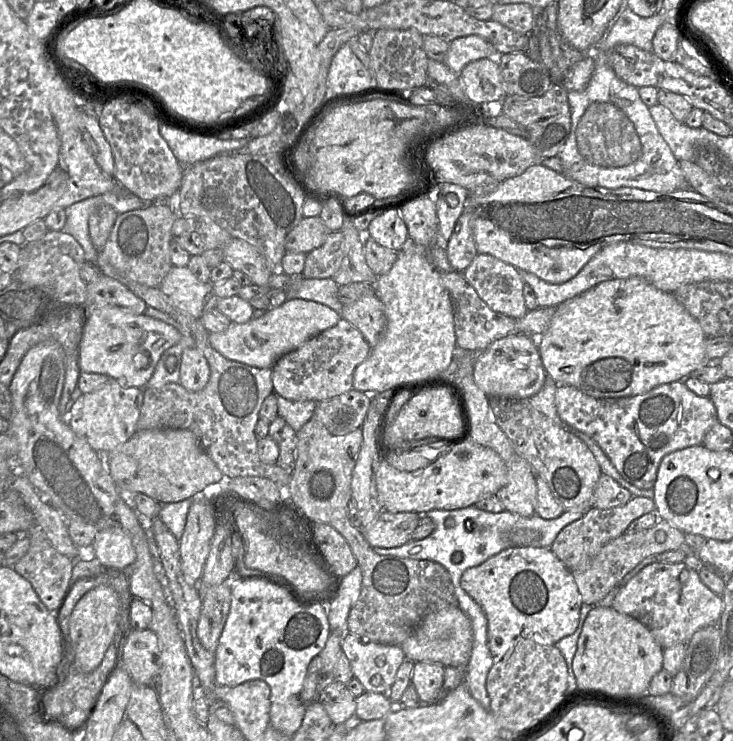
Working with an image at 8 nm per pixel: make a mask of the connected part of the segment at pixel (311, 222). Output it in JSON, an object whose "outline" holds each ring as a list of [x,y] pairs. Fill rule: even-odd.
{"outline":[[[320,216],[303,217],[284,241],[286,252],[308,253],[321,246],[329,234]]]}

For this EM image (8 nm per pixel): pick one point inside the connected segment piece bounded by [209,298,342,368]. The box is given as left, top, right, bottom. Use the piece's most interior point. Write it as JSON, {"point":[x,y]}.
{"point":[261,342]}

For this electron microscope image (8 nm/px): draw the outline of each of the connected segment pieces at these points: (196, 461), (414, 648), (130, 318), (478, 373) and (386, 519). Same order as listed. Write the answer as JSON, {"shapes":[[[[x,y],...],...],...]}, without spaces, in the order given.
{"shapes":[[[[166,428],[136,431],[126,443],[109,453],[107,467],[125,500],[131,500],[133,494],[143,493],[161,504],[175,503],[204,495],[203,490],[207,486],[219,482],[224,476],[201,447],[196,435],[186,429]]],[[[448,606],[425,616],[400,647],[407,660],[452,666],[464,672],[472,650],[473,632],[469,617],[458,607]]],[[[117,306],[91,308],[82,317],[85,325],[79,347],[80,371],[104,374],[123,387],[143,389],[163,353],[181,339],[172,325]]],[[[516,333],[494,341],[487,349],[477,353],[473,377],[477,386],[488,397],[529,399],[545,384],[547,372],[537,347],[538,337]]],[[[383,510],[362,533],[371,547],[399,547],[412,540],[412,533],[420,517],[416,512],[391,513]]]]}

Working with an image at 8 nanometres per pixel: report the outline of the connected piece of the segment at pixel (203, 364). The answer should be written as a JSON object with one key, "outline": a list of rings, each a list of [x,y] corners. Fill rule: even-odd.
{"outline":[[[197,347],[183,351],[180,365],[179,383],[187,390],[197,392],[204,389],[210,379],[207,359]]]}

